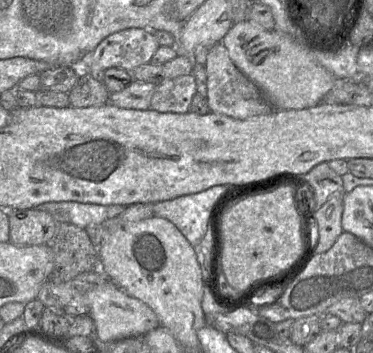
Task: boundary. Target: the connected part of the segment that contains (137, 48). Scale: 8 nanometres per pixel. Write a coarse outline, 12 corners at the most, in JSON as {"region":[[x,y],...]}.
{"region":[[119,30],[81,58],[81,70],[132,72],[159,47],[151,30]]}

